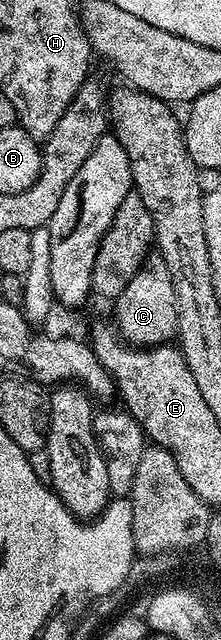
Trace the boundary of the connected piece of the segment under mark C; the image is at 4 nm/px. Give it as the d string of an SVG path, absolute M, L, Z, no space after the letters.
M151 254L145 260L139 274L135 274L131 282L127 284L125 290L115 298L117 304L117 320L115 327L121 334L121 339L126 344L134 345L138 348L155 348L158 344L169 344L177 335L177 302L175 294L174 280L171 278L167 264L163 262L160 254Z

